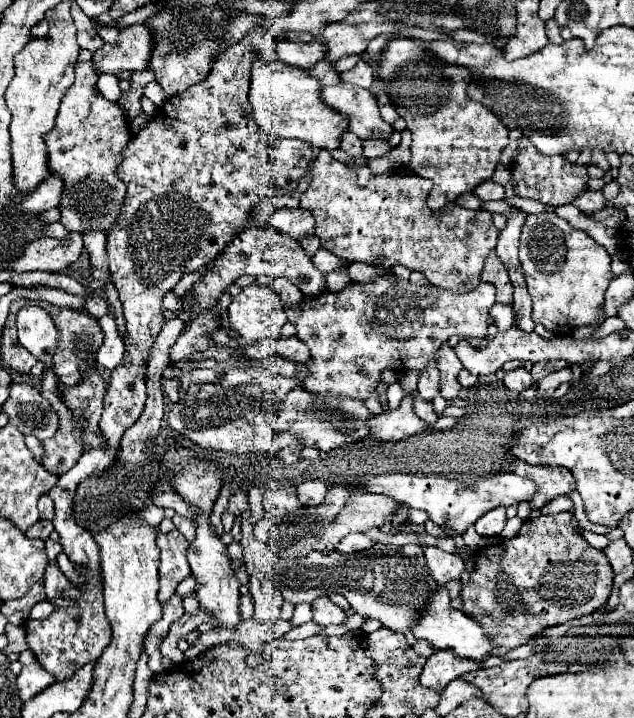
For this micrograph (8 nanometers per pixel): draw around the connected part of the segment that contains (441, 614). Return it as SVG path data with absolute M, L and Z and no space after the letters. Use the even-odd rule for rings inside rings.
M438 586L434 596L430 598L430 602L426 602L426 606L422 606L422 616L414 624L412 632L414 632L416 638L428 640L436 650L450 648L460 658L484 660L484 658L490 656L490 650L492 650L492 642L484 634L482 626L474 618L466 616L462 610L452 610L450 608L450 596L448 596L448 590L444 586Z

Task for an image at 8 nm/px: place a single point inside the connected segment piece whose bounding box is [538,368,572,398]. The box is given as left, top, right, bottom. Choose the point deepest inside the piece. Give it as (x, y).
(548, 384)

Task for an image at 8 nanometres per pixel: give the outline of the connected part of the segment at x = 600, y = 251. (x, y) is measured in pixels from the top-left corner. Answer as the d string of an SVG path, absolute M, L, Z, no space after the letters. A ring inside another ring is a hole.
M552 212L528 214L520 236L520 262L532 296L532 320L556 336L568 336L574 328L604 322L604 292L614 278L610 254L586 232L572 228Z

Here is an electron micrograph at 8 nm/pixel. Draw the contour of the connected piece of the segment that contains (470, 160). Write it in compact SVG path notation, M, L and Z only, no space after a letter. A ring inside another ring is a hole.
M394 38L386 44L382 52L378 78L388 82L388 88L384 92L390 96L390 102L396 108L398 116L406 120L408 130L412 132L410 168L418 176L430 178L434 182L428 194L430 210L442 210L448 202L454 202L464 192L472 192L480 182L486 182L492 176L500 162L502 148L510 142L508 128L502 126L502 122L486 106L474 102L468 96L470 70L466 70L464 66L450 66L448 62L438 62L434 54L426 54L426 46L420 40Z

